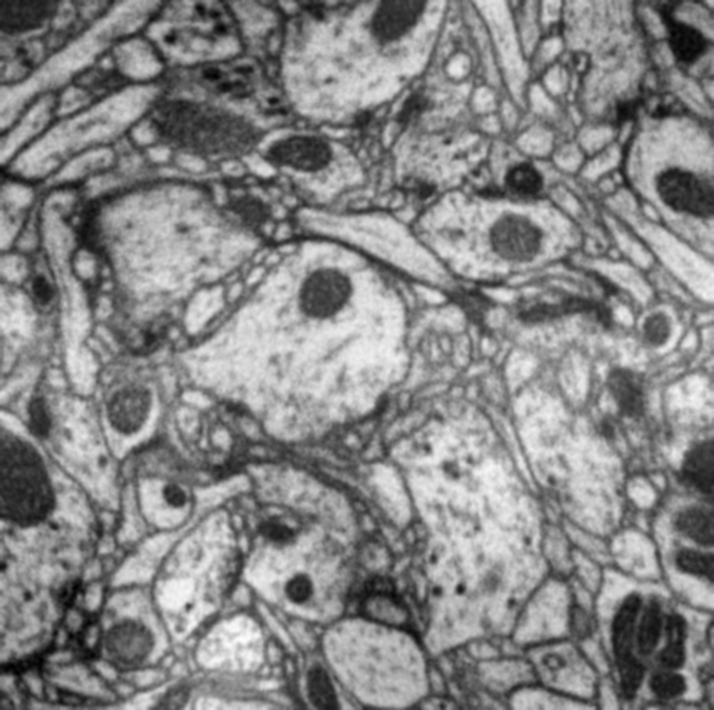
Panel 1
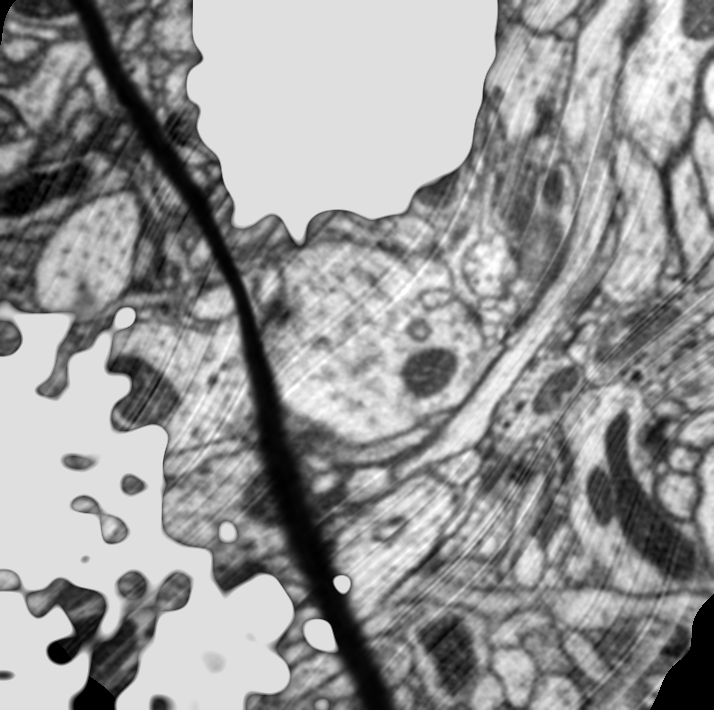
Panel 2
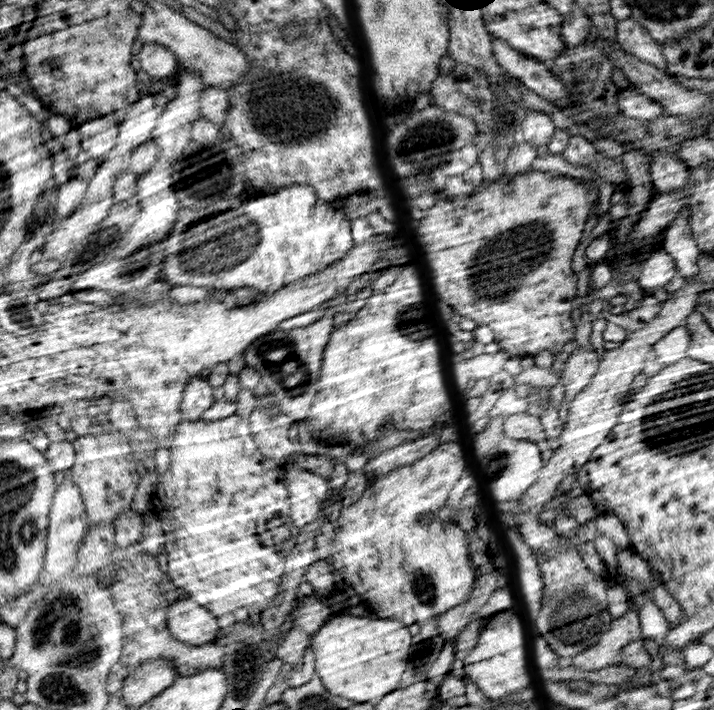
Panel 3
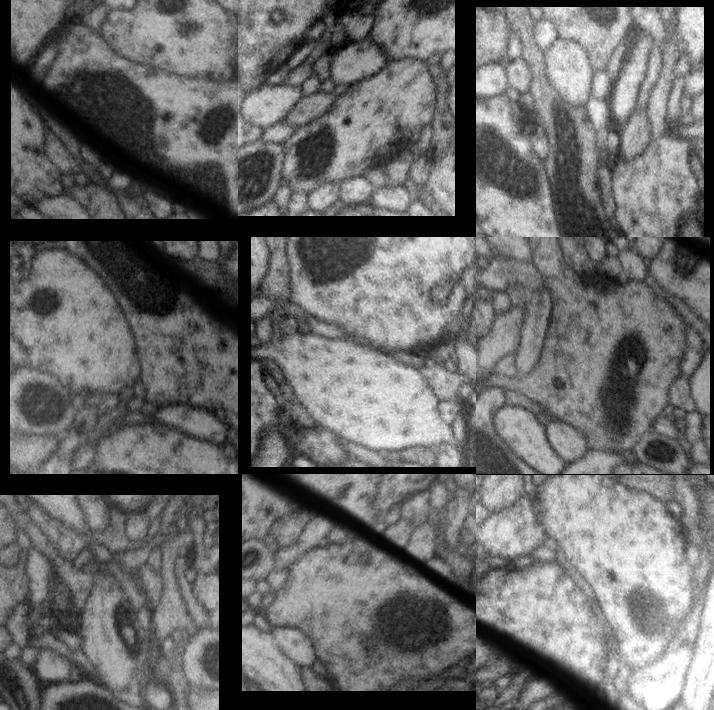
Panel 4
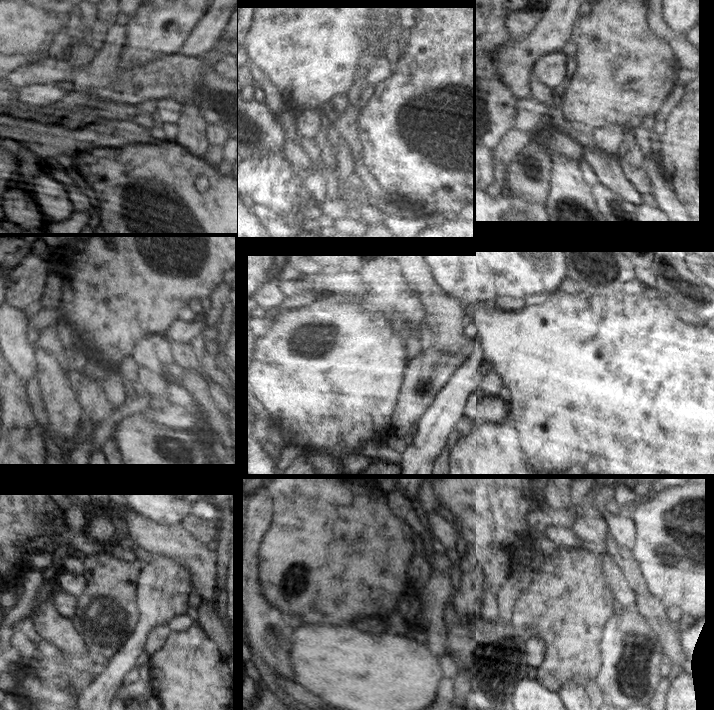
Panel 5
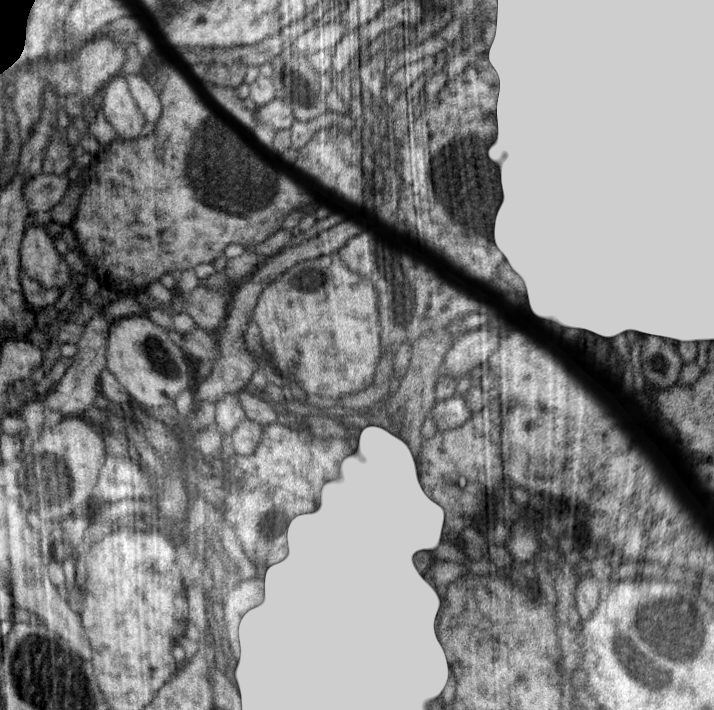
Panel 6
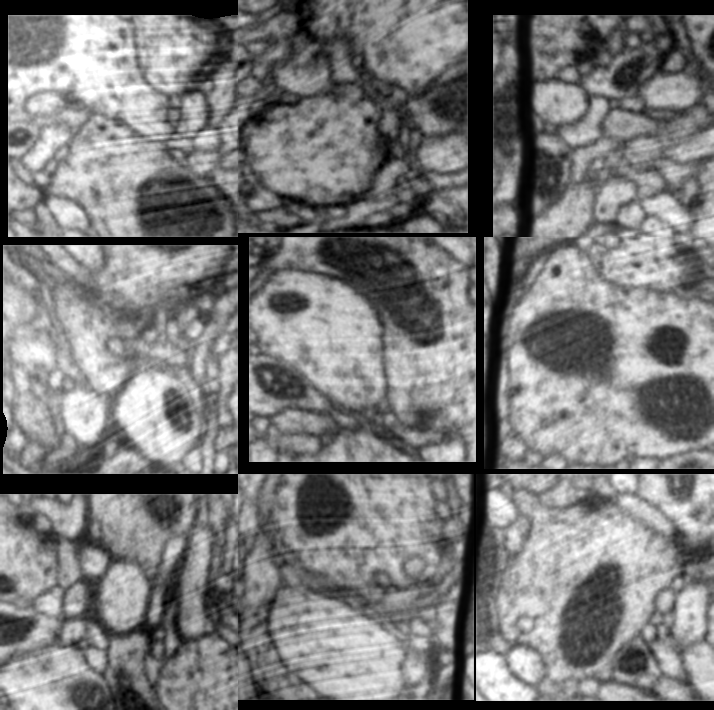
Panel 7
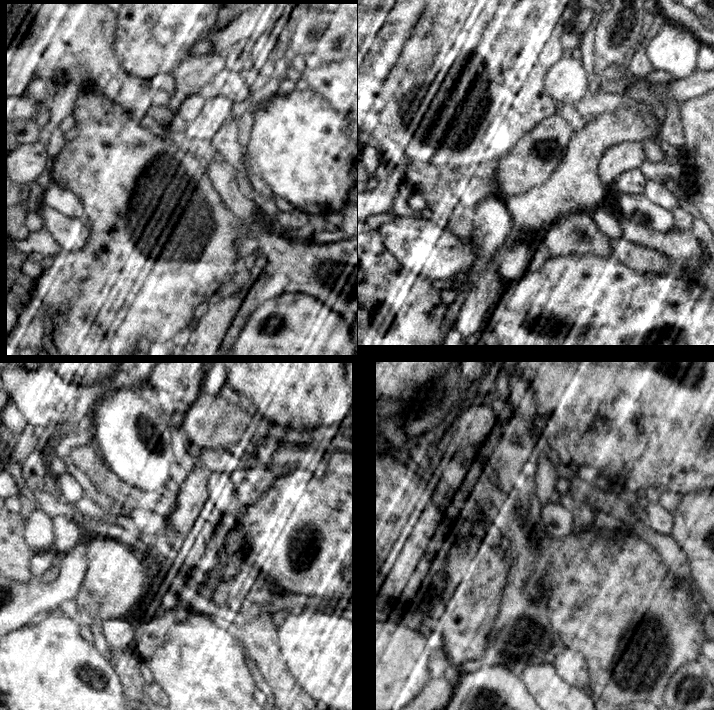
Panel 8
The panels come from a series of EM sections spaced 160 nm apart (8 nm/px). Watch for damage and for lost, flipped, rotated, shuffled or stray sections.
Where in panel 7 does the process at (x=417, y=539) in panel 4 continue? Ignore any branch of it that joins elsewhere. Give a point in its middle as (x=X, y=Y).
(x=221, y=100)

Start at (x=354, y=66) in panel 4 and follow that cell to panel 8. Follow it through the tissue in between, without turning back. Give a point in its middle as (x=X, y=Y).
(x=675, y=49)

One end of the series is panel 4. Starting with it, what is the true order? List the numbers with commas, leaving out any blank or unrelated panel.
4, 7, 8, 6, 5, 3, 1, 2

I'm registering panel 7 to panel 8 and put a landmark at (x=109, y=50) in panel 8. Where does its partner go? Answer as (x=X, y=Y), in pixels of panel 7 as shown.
(x=119, y=67)

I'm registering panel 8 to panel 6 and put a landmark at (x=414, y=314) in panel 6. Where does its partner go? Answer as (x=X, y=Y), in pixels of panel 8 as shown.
(x=399, y=312)

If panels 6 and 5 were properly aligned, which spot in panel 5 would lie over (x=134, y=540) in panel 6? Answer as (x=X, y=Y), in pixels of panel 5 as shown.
(x=178, y=635)

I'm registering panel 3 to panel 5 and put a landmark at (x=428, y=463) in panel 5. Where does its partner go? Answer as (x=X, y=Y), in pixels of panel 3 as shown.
(x=276, y=459)

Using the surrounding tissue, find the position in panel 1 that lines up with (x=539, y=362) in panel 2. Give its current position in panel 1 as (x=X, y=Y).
(x=290, y=195)

